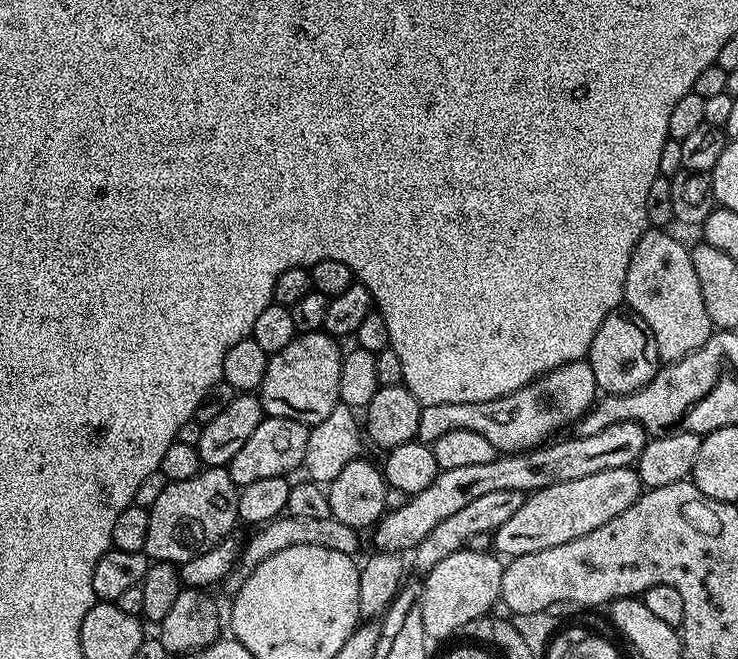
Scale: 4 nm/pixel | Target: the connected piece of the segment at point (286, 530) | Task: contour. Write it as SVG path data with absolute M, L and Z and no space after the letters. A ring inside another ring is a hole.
M290 515L277 516L268 524L261 524L256 532L249 538L238 552L238 559L232 569L232 575L227 577L226 584L232 590L240 587L243 580L256 569L266 558L278 554L278 550L286 550L290 546L326 546L326 550L338 550L339 552L355 553L360 540L357 529L346 526L342 522L333 520L331 516L326 518L294 518Z

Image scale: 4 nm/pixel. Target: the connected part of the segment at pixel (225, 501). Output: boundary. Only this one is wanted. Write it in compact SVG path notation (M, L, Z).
M205 467L194 478L169 482L166 490L162 490L160 497L154 501L154 506L148 509L150 526L146 529L144 555L152 562L163 562L179 566L188 560L193 560L196 556L201 556L203 552L209 552L221 540L233 535L232 527L238 524L236 515L237 495L238 486L230 478L227 467Z

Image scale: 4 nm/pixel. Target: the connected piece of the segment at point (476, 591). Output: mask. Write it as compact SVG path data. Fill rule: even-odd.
M461 550L442 558L423 577L422 626L429 641L444 640L452 636L463 624L484 616L500 600L500 587L504 564L496 554L487 556L481 550Z

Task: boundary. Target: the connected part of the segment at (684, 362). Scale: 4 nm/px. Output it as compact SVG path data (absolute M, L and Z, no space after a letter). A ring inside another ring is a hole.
M700 348L694 350L689 356L683 356L681 360L665 363L657 371L656 377L650 382L646 382L646 386L642 386L637 392L631 392L625 396L601 395L592 407L576 421L575 435L598 434L598 430L606 430L606 426L626 422L626 418L620 418L620 416L642 418L642 422L646 422L646 426L648 424L652 426L652 434L658 434L658 426L676 418L682 410L686 410L686 406L690 402L694 402L698 396L702 396L702 392L706 390L706 386L712 378L712 372L706 372L702 360L696 360L694 354L700 354Z

